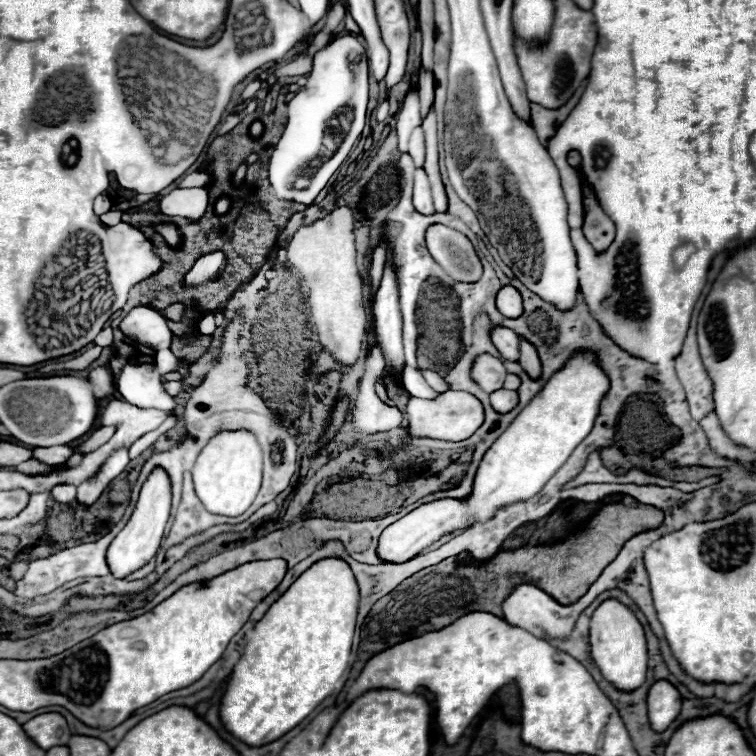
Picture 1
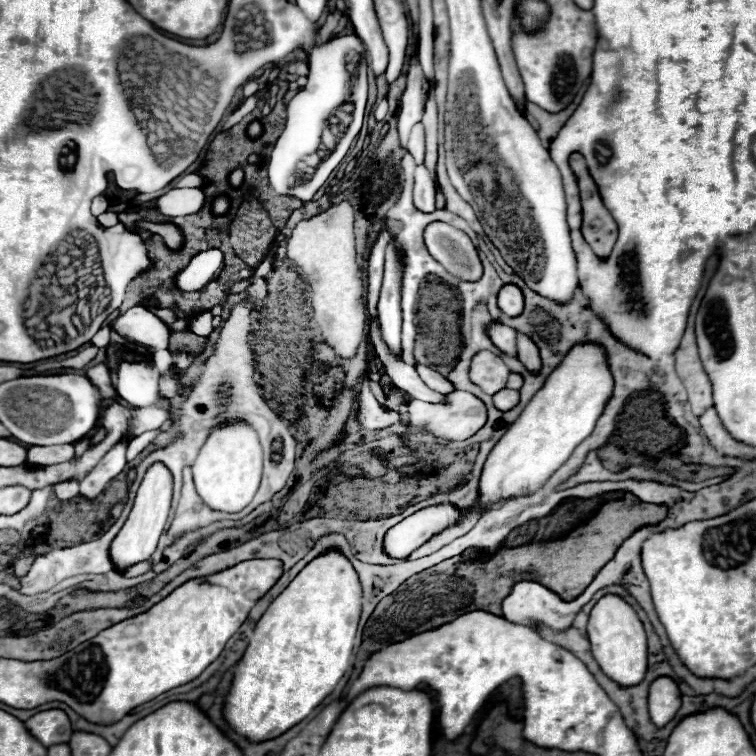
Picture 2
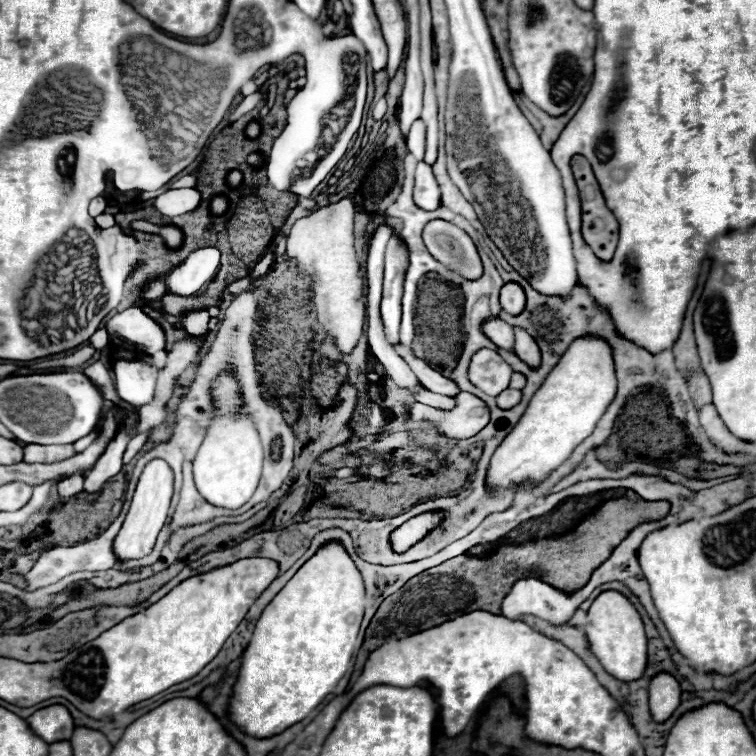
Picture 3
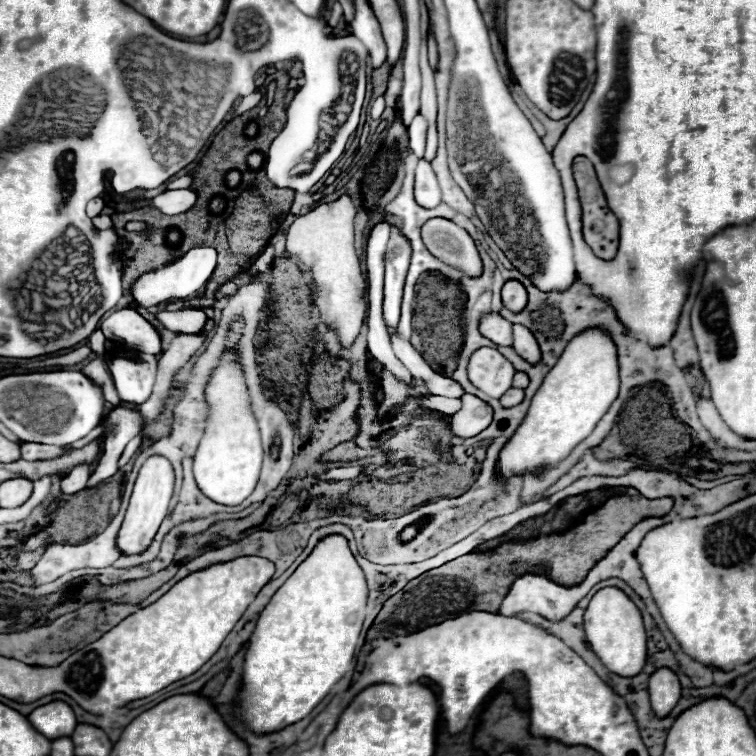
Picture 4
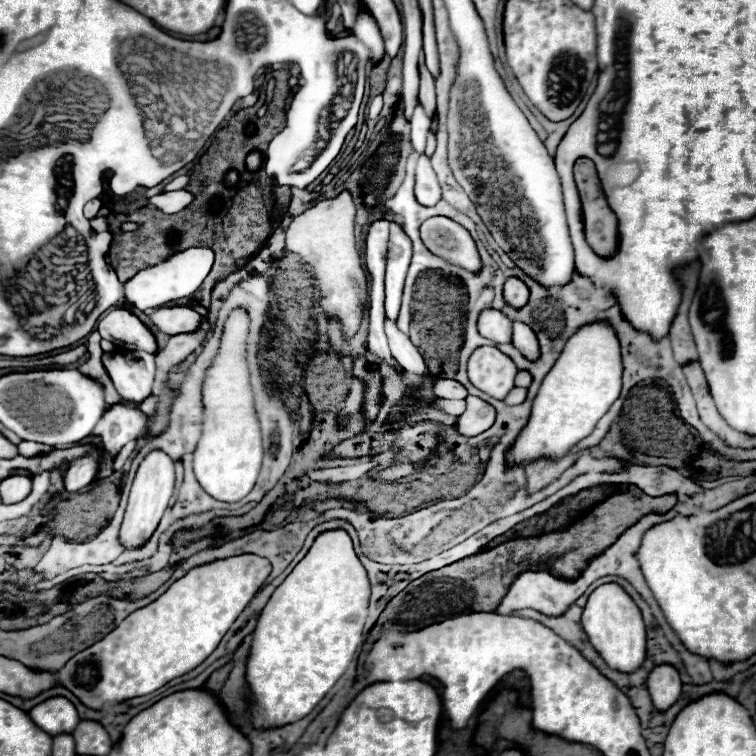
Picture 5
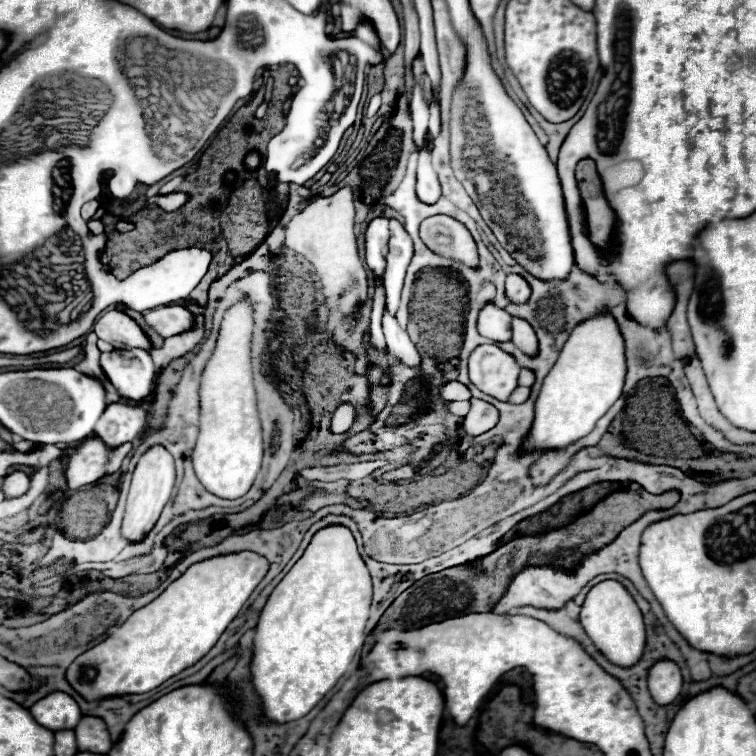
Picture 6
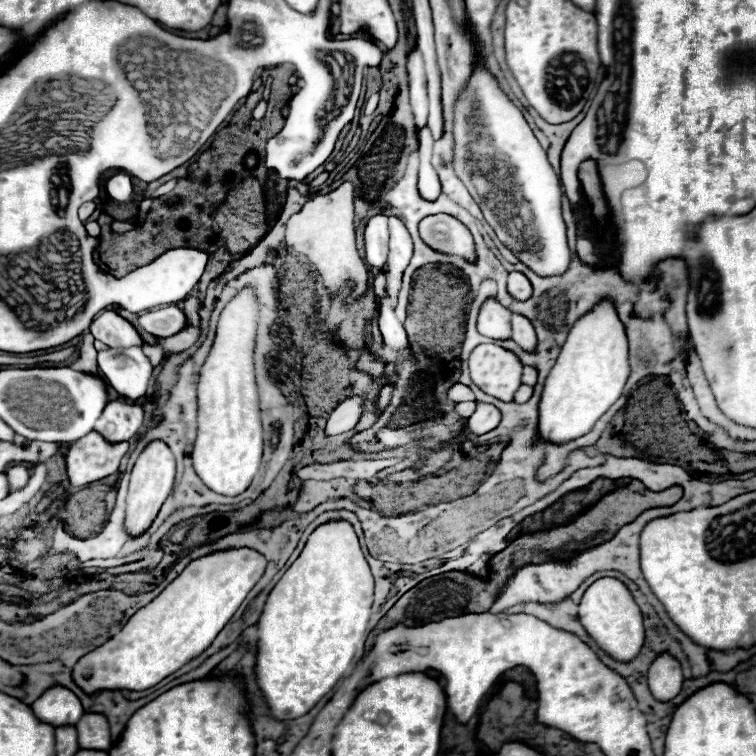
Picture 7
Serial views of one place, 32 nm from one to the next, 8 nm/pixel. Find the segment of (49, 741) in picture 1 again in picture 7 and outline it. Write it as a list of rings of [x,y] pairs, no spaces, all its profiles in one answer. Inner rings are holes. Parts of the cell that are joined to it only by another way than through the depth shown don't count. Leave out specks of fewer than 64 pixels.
[[[54,684],[52,688],[48,688],[34,704],[32,704],[34,714],[52,724],[52,726],[62,726],[62,724],[76,724],[80,720],[80,716],[84,714],[82,702],[80,698],[64,686]]]

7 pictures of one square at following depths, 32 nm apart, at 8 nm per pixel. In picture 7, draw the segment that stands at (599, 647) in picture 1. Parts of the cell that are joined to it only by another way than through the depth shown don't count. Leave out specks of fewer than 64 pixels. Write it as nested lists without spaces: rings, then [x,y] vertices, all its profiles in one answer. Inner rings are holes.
[[[598,578],[596,582],[592,582],[580,604],[578,604],[578,616],[580,622],[584,624],[586,632],[596,640],[596,644],[606,650],[612,658],[626,662],[632,660],[642,644],[644,644],[644,624],[642,624],[642,612],[634,600],[634,596],[628,592],[628,588],[624,586],[624,582],[616,580],[616,578]]]

